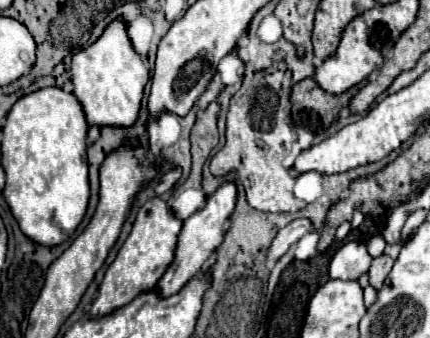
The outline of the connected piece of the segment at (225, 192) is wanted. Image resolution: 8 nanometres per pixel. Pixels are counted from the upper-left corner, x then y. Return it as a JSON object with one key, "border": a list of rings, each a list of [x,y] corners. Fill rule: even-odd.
{"border":[[[223,182],[207,198],[207,204],[183,222],[183,230],[179,234],[179,242],[177,242],[177,250],[175,250],[175,260],[169,266],[169,270],[163,274],[163,278],[159,280],[159,288],[161,288],[163,296],[173,296],[175,292],[179,292],[187,284],[187,280],[191,280],[201,270],[201,266],[207,262],[207,258],[217,250],[217,246],[223,242],[223,236],[225,236],[223,226],[227,224],[229,216],[233,214],[235,202],[237,202],[235,182]]]}

